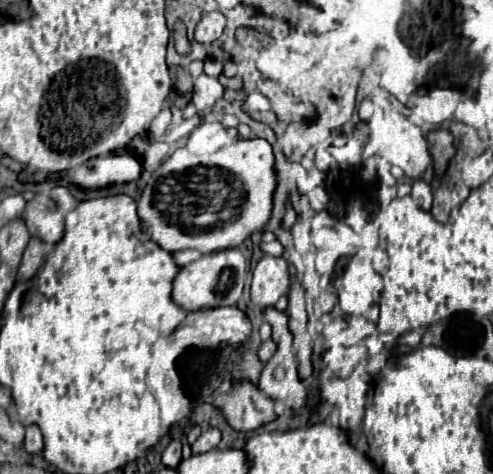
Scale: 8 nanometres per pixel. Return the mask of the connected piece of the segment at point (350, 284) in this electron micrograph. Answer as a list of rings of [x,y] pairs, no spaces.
[[[354,256],[344,274],[338,278],[336,290],[340,298],[340,310],[346,316],[358,316],[376,302],[382,290],[382,278],[368,260]]]

